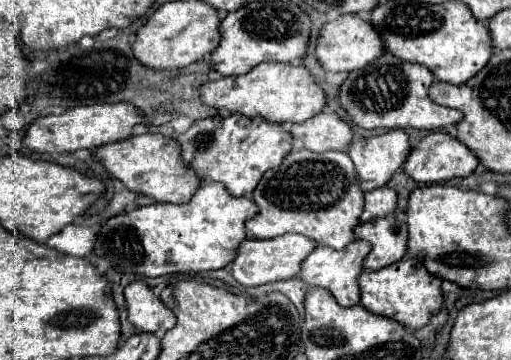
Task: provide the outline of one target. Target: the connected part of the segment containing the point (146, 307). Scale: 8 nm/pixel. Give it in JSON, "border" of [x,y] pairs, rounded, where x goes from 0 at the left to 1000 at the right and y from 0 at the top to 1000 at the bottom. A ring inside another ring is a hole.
{"border":[[[264,775],[245,797],[245,831],[252,892],[268,908],[268,919],[319,931],[323,919],[339,914],[342,869],[315,842],[315,831],[280,775]]]}

